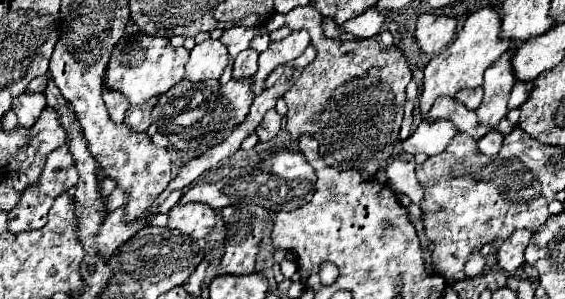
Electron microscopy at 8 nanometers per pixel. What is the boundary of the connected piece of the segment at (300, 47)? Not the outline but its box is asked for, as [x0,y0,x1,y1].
[249,29,311,97]

